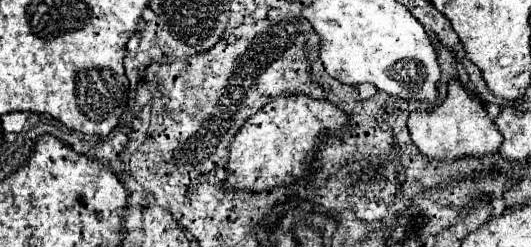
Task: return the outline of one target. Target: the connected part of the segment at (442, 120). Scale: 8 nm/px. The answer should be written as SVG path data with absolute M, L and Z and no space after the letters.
M450 80L448 98L438 108L410 114L408 130L420 154L430 162L452 162L466 156L492 156L502 144L502 134L486 114L482 100L472 98L456 80Z

